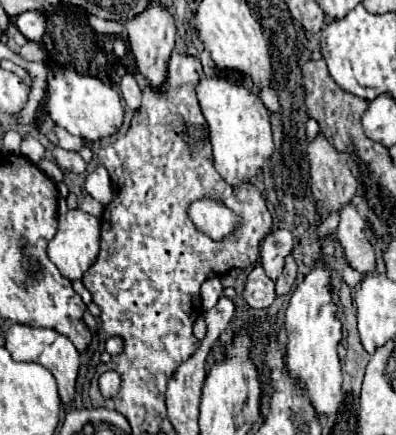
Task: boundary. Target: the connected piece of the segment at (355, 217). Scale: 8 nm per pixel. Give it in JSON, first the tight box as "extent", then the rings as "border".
{"extent":[337,202,375,274],"border":[[[347,202],[339,210],[337,240],[343,246],[345,260],[361,274],[375,270],[375,254],[367,240],[367,222],[357,208]]]}

